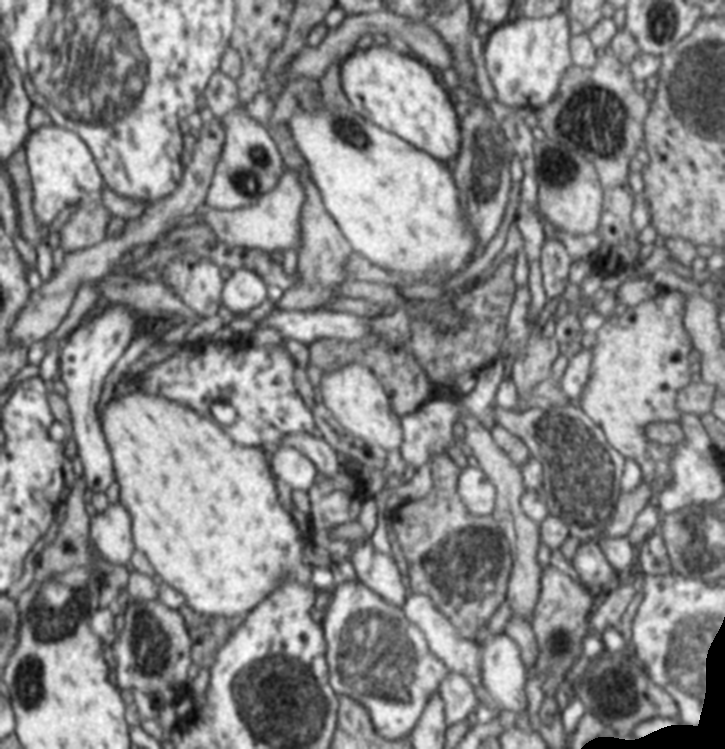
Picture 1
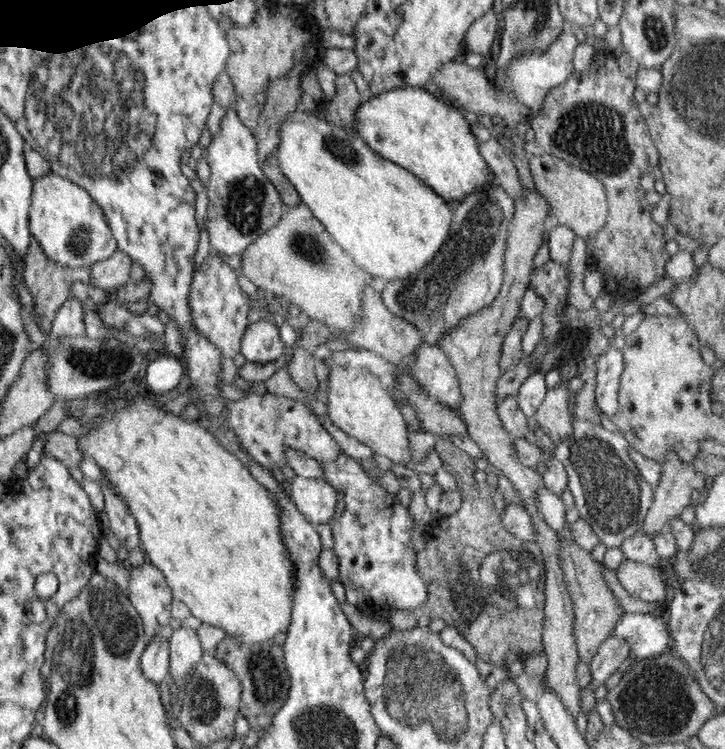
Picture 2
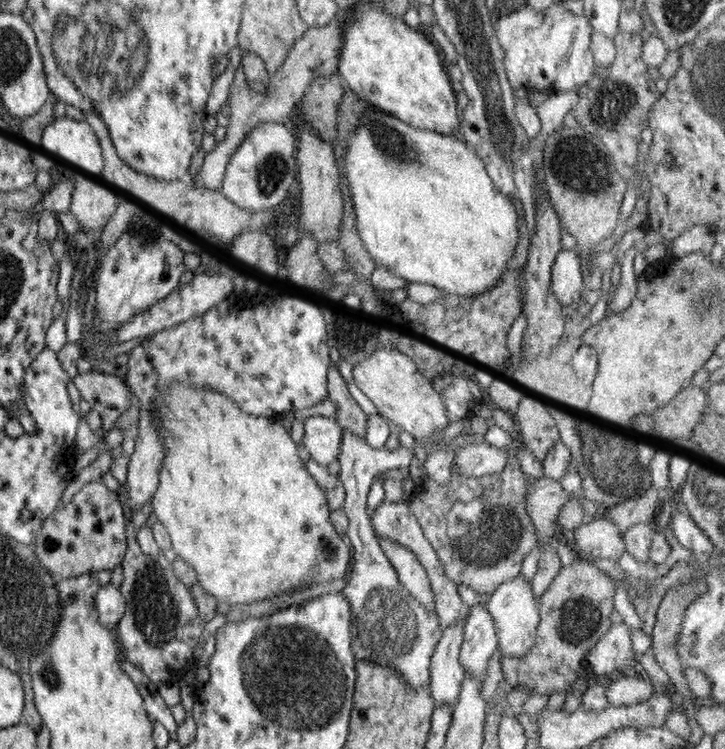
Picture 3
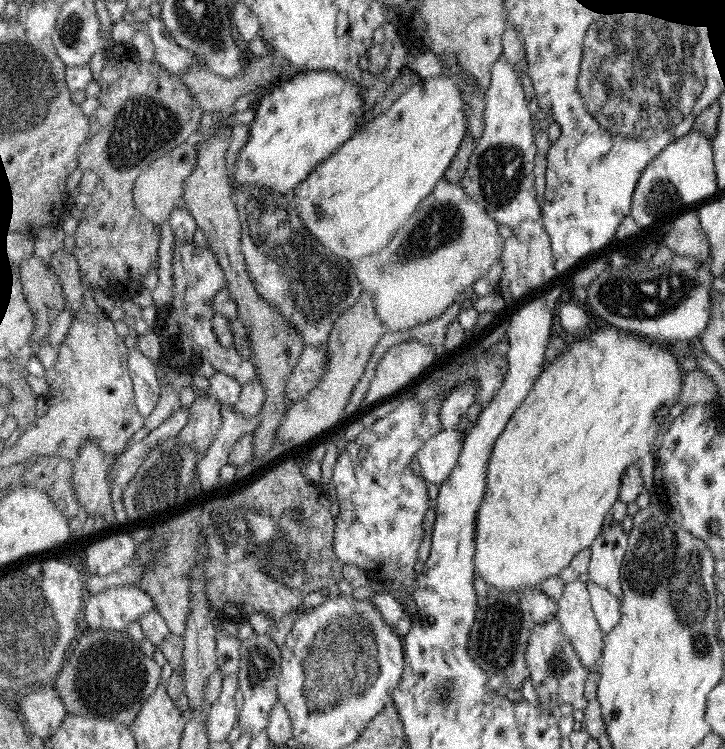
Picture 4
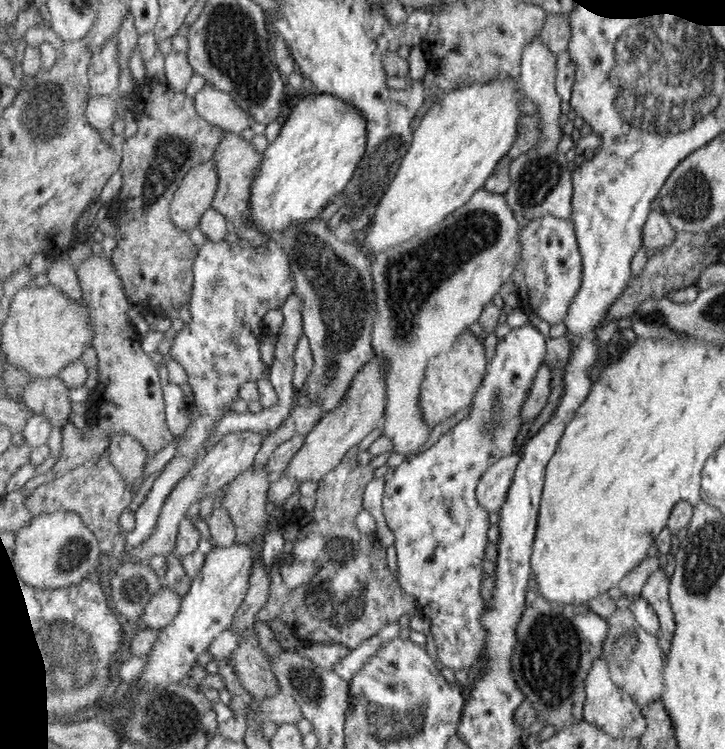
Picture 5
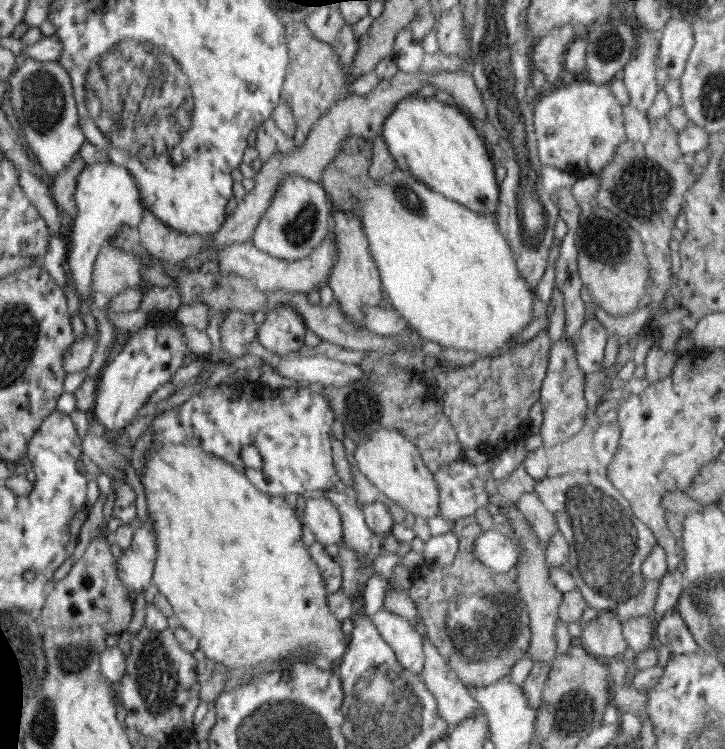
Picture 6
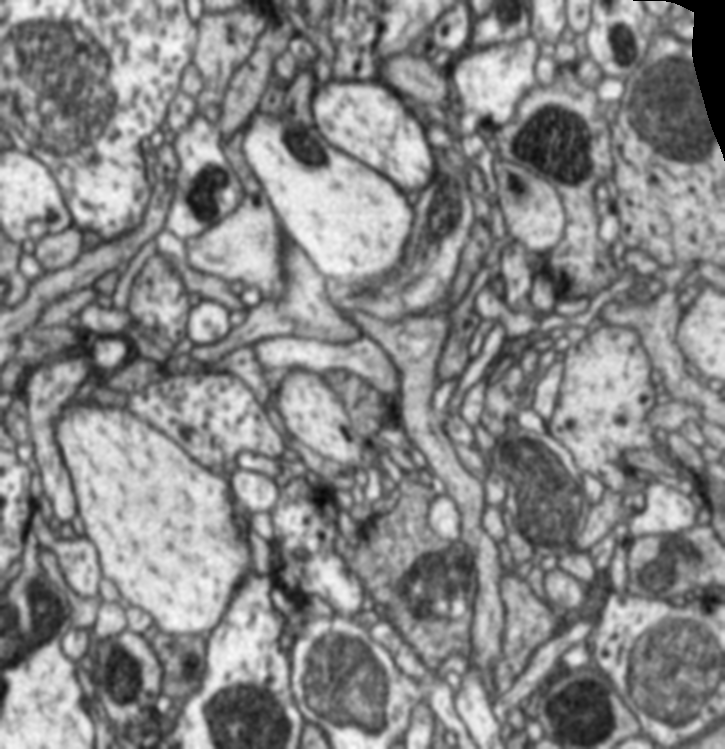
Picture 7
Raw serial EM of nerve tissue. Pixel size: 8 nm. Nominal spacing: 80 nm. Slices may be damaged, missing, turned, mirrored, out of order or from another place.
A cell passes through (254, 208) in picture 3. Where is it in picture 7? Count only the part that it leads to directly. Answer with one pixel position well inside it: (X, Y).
(207, 188)

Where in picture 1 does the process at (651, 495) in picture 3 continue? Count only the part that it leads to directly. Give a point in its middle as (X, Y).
(631, 505)

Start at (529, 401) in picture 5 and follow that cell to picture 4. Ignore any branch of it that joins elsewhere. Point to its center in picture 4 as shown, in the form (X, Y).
(457, 402)

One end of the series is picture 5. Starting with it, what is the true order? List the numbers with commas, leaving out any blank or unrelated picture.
5, 4, 2, 7, 1, 6, 3

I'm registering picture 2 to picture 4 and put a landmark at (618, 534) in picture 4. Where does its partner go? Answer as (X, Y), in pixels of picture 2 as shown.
(141, 586)

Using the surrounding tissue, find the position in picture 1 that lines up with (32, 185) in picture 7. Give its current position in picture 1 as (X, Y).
(67, 160)

